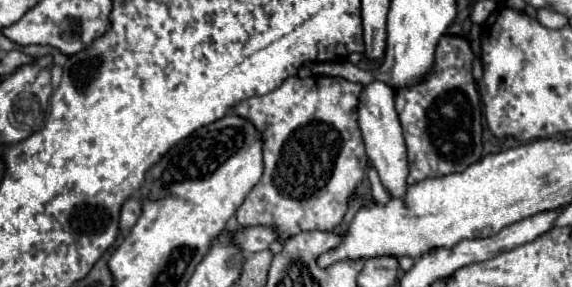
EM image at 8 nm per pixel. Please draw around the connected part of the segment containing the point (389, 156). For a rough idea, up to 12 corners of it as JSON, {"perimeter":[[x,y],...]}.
{"perimeter":[[361,91],[357,115],[367,155],[389,195],[403,195],[407,147],[395,91]]}

